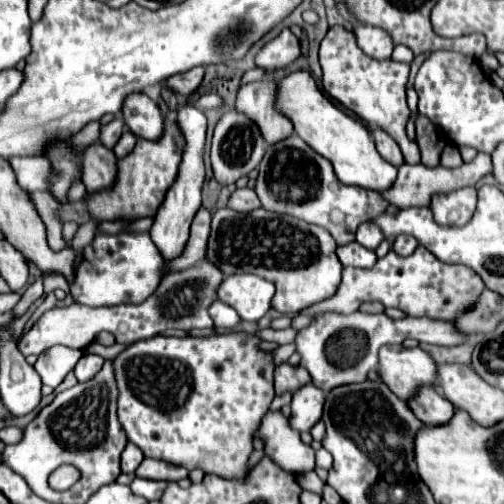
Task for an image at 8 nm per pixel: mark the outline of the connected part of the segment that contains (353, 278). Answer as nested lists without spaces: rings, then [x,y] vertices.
[[[419,246],[411,256],[397,256],[395,252],[389,252],[385,258],[379,258],[377,264],[373,268],[345,268],[343,270],[343,282],[337,290],[335,296],[319,302],[319,304],[313,304],[309,310],[305,310],[303,314],[307,312],[327,312],[327,310],[335,310],[335,312],[353,312],[357,310],[363,302],[369,302],[369,300],[377,300],[381,302],[385,308],[399,308],[403,312],[407,312],[407,316],[427,316],[427,318],[433,318],[433,320],[453,320],[457,318],[461,312],[465,312],[465,308],[469,308],[477,296],[481,294],[481,288],[485,288],[481,276],[467,268],[467,266],[453,266],[453,264],[445,264],[441,260],[437,260],[429,250]]]

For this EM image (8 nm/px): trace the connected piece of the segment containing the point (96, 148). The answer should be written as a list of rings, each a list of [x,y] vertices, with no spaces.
[[[101,142],[87,146],[83,154],[83,184],[89,194],[107,190],[117,180],[117,156]]]

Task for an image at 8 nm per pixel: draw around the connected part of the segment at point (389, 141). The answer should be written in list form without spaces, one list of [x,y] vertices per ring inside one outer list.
[[[371,126],[371,134],[373,134],[373,140],[375,140],[377,152],[379,152],[387,162],[391,162],[393,166],[399,168],[399,166],[403,164],[403,154],[401,154],[397,142],[395,142],[385,130],[381,130],[381,128],[377,128],[377,126]]]

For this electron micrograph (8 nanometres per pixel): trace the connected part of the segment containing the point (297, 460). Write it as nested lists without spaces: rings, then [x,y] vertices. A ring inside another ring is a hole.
[[[267,412],[259,436],[265,438],[265,454],[283,470],[301,474],[315,468],[315,450],[301,442],[299,434],[289,428],[281,412]]]

